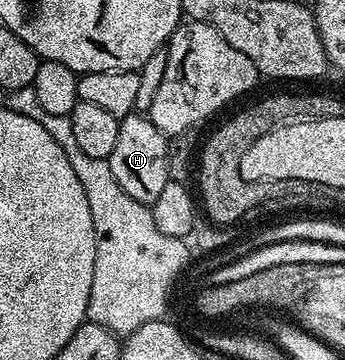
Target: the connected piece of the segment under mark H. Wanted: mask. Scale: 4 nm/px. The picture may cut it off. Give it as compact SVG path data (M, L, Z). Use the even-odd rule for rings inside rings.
M135 111L120 118L118 127L118 143L114 143L114 151L107 157L110 171L114 171L114 179L118 179L118 187L130 195L130 199L138 199L138 203L151 207L158 195L162 195L162 187L170 180L168 176L168 142L169 138L158 127L154 127L152 118Z

